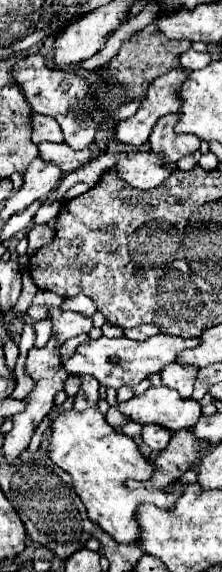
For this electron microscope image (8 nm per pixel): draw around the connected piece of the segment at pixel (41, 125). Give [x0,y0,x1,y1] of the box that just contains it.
[32,114,64,144]

